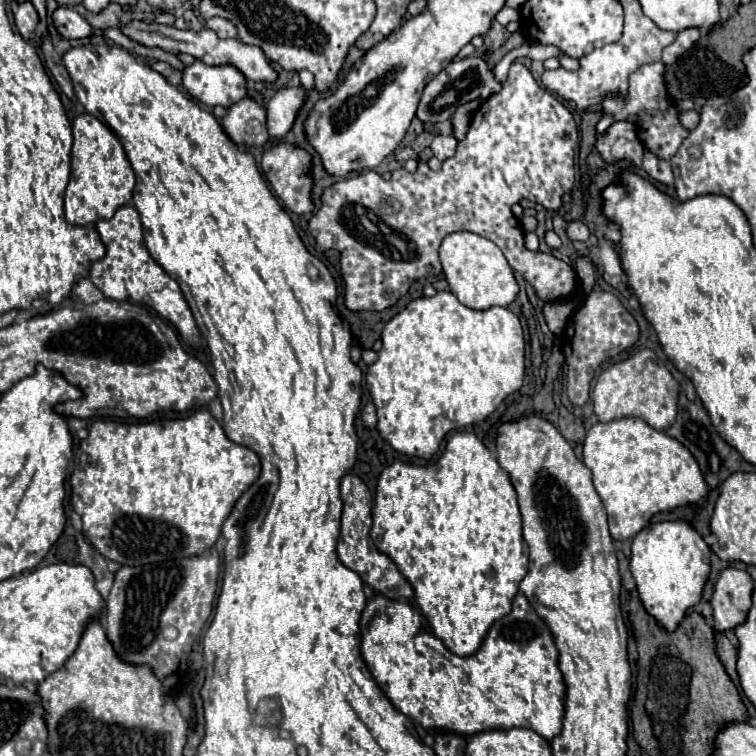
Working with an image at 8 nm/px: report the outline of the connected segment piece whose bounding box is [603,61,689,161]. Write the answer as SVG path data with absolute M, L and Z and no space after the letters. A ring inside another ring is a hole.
M649 63L641 65L635 73L629 77L629 97L609 97L603 101L603 115L611 115L615 121L631 121L637 129L637 137L643 143L647 151L651 151L655 157L669 161L683 139L689 135L689 131L681 125L679 121L679 111L675 101L669 97L667 87L665 87L665 65L659 63Z

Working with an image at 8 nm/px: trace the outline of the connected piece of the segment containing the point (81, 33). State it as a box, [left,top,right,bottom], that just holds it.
[53,7,93,39]

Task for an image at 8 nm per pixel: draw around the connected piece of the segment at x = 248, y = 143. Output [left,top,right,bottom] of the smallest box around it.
[219,97,269,147]

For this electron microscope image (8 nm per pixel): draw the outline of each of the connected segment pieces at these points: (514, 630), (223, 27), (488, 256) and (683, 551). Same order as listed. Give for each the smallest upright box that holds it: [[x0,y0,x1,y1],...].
[[361,593,565,741],[205,17,237,39],[439,231,519,309],[629,521,711,631]]

